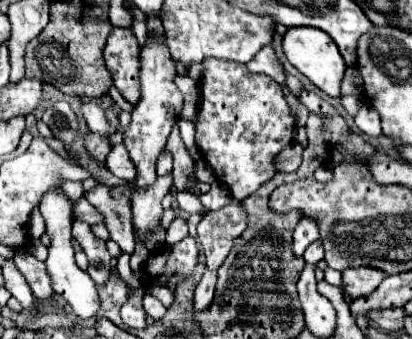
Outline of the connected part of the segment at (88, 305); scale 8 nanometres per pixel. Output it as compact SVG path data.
M50 189L50 193L46 193L46 197L42 199L40 211L42 211L42 217L46 221L46 233L52 239L52 245L48 249L46 267L48 267L48 275L52 279L54 293L58 293L60 297L64 297L70 303L70 307L76 313L76 317L80 317L80 319L92 319L92 317L96 317L98 309L100 309L100 297L98 297L98 291L96 291L96 283L74 261L72 233L70 233L72 231L70 203L68 203L66 195L62 193L62 189Z

